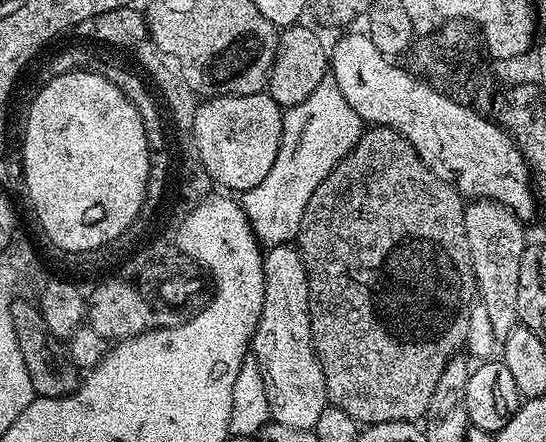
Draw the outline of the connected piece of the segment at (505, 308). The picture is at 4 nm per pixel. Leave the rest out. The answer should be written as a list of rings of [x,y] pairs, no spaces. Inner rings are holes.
[[[472,199],[463,209],[465,234],[469,238],[469,258],[473,288],[479,291],[478,299],[489,313],[496,341],[502,342],[519,324],[517,310],[517,278],[521,275],[523,251],[529,240],[523,237],[524,221],[496,200]]]

